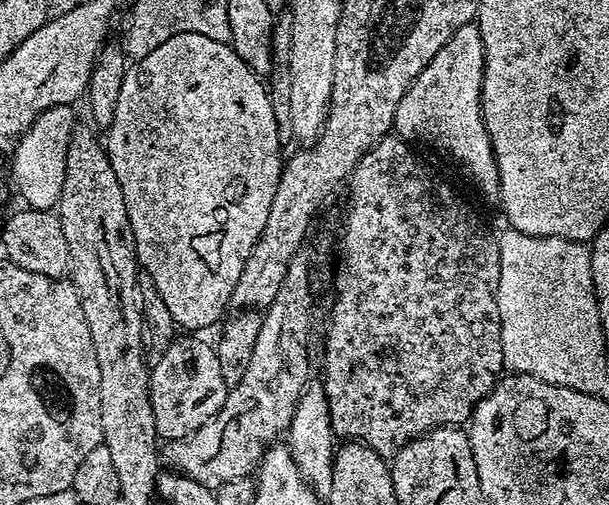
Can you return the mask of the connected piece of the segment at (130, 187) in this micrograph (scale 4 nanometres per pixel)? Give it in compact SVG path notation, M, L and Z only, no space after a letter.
M177 33L169 37L169 41L161 41L153 53L134 60L128 66L125 81L121 81L121 94L117 97L117 113L113 113L113 121L105 135L105 146L113 165L115 183L121 185L127 225L138 266L142 274L144 271L151 278L148 279L150 286L157 289L176 328L183 330L184 327L187 330L184 332L199 333L195 331L203 331L215 322L218 324L224 318L223 310L228 310L237 277L241 277L241 269L245 269L245 261L249 261L249 253L253 253L253 245L257 245L257 237L261 237L261 229L265 229L269 205L273 205L273 193L277 193L279 178L285 166L284 156L279 156L281 146L277 139L277 123L264 80L249 65L245 65L241 57L237 57L230 43L213 41L213 37L201 37L201 33Z

